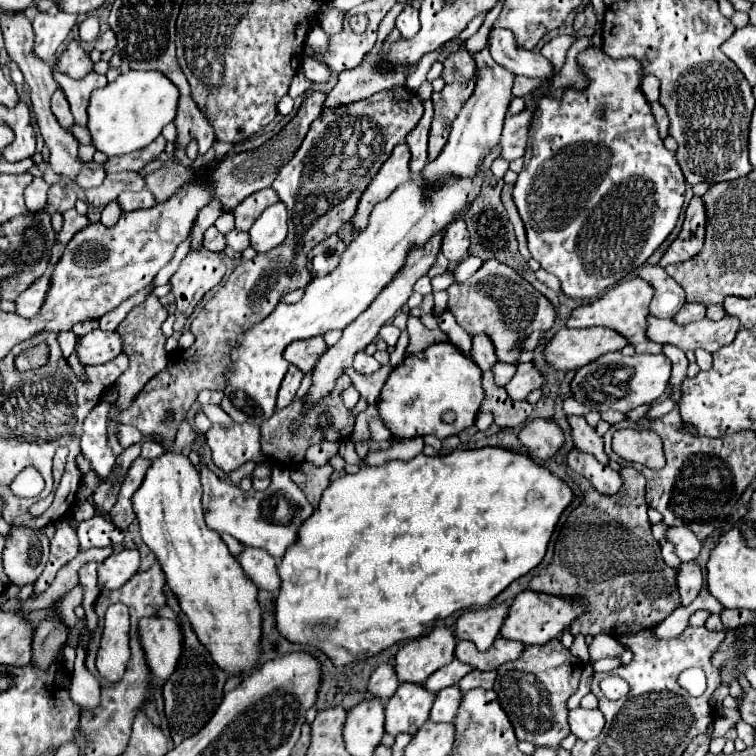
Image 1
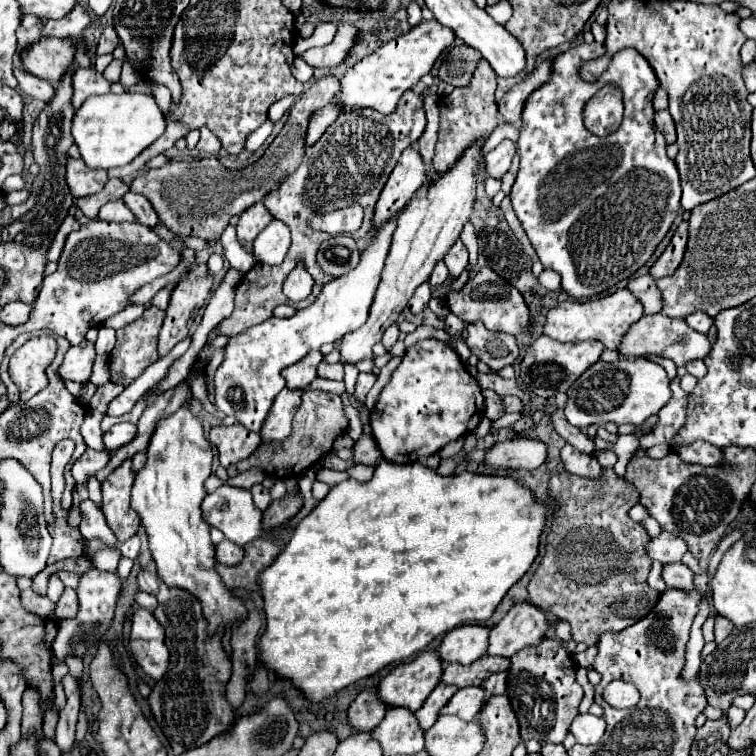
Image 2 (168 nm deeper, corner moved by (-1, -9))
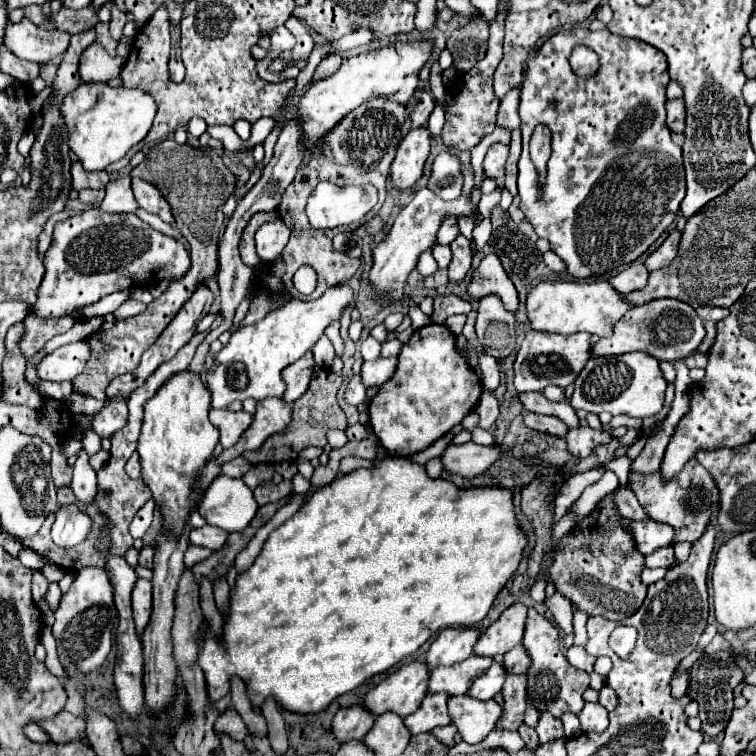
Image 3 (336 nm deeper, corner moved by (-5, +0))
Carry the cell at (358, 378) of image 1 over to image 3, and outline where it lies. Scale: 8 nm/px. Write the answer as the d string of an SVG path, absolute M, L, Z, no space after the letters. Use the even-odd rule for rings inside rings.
M321 335L319 341L313 345L313 357L315 357L315 361L321 361L327 367L331 367L333 355L335 355L335 349L333 349L331 341L327 339L327 335Z

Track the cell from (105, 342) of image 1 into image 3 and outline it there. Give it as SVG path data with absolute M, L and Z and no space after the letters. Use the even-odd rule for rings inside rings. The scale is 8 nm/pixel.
M77 341L49 353L39 363L37 375L43 381L59 381L59 383L73 381L73 377L83 373L87 361L89 361L89 345L85 345L85 341Z

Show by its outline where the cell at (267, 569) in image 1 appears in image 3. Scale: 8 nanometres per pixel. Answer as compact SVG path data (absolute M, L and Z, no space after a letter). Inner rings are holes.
M205 525L205 527L201 527L201 529L191 529L191 543L215 551L215 549L221 549L221 547L225 545L227 535L229 535L229 533L223 531L223 529Z

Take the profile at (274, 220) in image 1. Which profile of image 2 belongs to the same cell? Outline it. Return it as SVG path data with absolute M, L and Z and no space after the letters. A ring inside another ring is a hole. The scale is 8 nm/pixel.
M273 218L269 226L259 232L259 236L253 242L253 254L259 262L275 266L281 264L291 248L291 232L285 222Z

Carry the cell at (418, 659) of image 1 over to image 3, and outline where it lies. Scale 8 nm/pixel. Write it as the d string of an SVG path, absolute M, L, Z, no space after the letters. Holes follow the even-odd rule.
M413 661L403 665L399 671L383 679L375 689L371 689L363 705L373 715L383 715L387 711L407 717L415 713L425 697L425 685L429 681L429 669L425 663Z

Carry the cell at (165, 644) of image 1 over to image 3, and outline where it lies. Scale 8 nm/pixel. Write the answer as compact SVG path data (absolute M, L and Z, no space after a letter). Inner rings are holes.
M139 579L135 583L131 605L133 605L133 619L137 625L137 635L139 635L149 623L149 615L151 615L151 581Z

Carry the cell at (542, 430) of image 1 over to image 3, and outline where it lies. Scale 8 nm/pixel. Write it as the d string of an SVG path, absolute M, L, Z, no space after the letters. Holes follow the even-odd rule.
M469 441L463 445L449 445L441 455L441 463L447 473L475 477L481 475L497 457L499 447L483 447Z

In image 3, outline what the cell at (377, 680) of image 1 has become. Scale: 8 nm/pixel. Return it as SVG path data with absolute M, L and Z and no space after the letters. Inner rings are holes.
M363 705L339 709L333 717L333 735L339 743L347 741L363 741L363 737L369 733L375 717L369 715L369 711Z

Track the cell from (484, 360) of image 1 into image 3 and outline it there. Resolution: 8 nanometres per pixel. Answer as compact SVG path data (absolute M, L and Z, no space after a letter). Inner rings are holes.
M489 295L479 301L475 331L483 349L495 359L501 359L515 349L515 317L497 299L497 295Z

